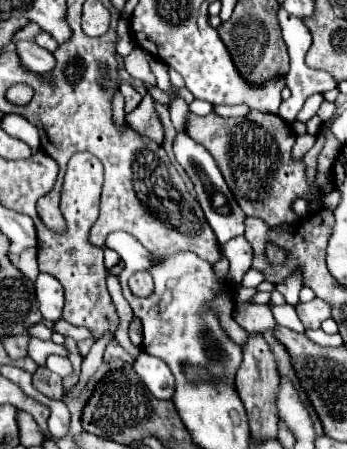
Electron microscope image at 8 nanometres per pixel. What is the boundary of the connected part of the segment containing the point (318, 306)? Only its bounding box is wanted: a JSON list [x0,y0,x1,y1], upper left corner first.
[297,298,331,330]

